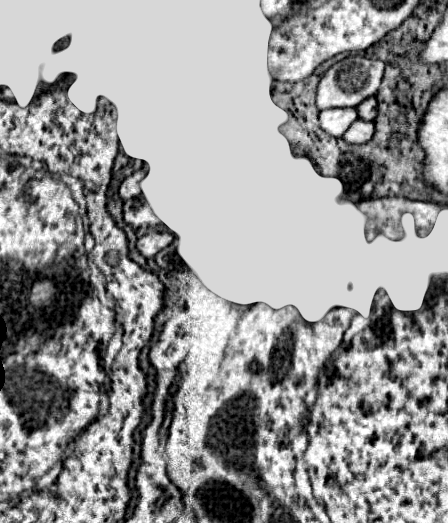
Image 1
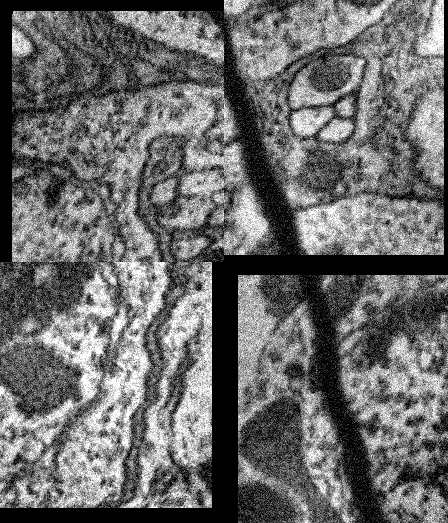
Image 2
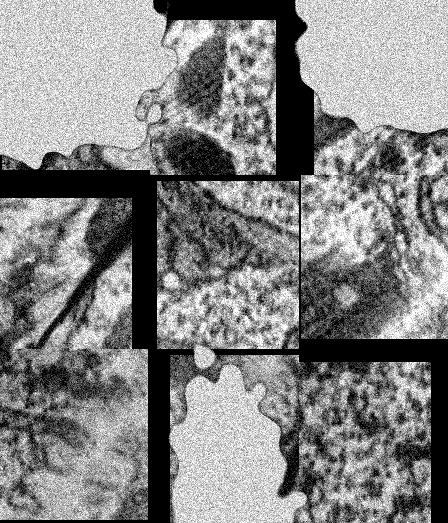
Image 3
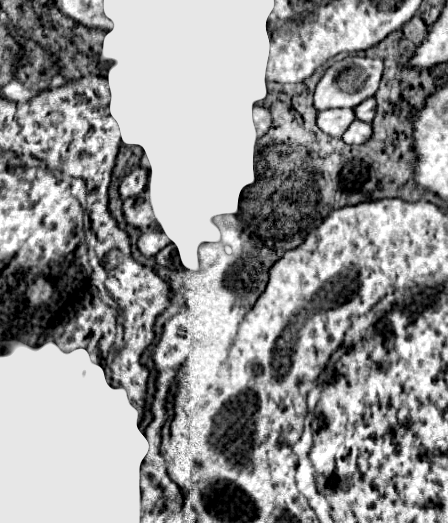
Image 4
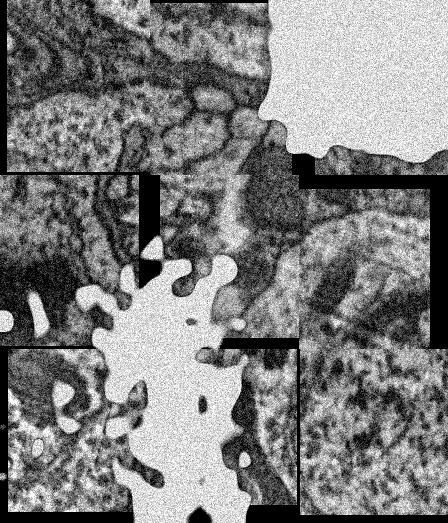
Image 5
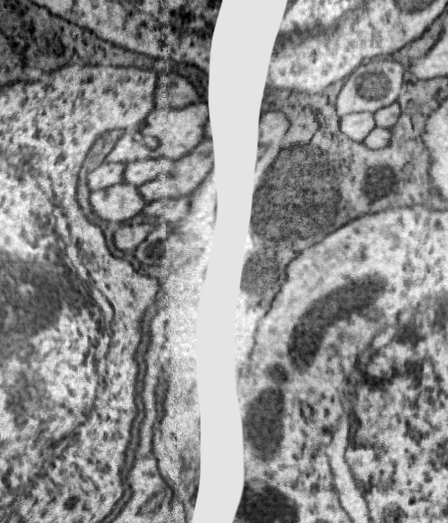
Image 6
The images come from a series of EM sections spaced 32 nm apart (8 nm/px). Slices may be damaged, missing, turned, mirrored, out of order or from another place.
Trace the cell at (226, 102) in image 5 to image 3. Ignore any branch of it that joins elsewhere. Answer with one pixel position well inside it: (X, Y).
(63, 455)

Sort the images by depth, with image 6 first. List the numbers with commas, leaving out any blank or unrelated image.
6, 3, 4, 1, 2, 5

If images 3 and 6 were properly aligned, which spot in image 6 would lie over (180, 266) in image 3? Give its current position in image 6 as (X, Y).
(3, 71)

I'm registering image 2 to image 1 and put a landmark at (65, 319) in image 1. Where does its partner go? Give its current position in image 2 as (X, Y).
(68, 299)

